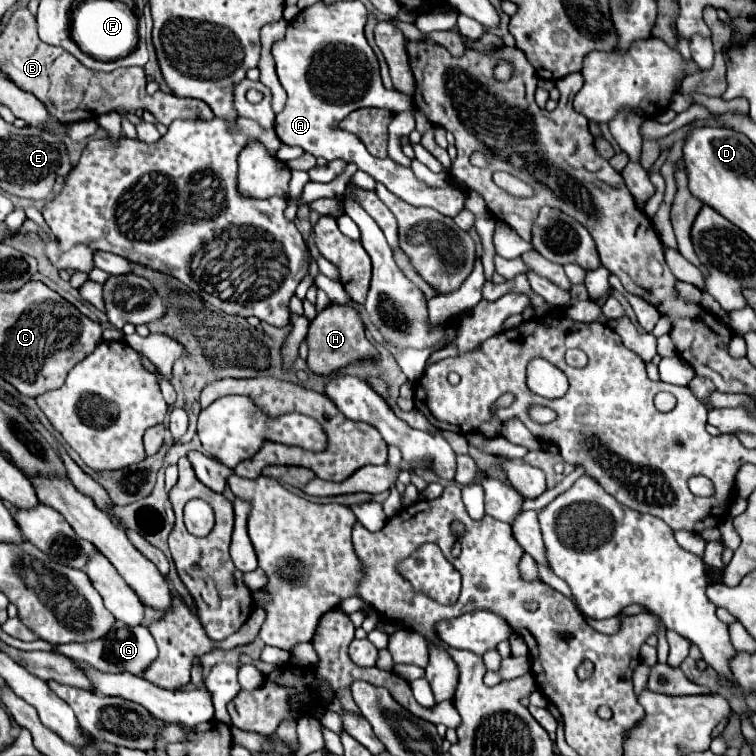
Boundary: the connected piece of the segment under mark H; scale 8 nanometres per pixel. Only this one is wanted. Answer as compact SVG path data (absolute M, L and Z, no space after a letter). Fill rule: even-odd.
M331 304L323 312L319 312L317 318L309 326L307 342L309 342L307 364L317 374L331 374L361 358L377 358L375 346L371 346L371 342L365 338L365 326L363 326L361 316L349 306Z

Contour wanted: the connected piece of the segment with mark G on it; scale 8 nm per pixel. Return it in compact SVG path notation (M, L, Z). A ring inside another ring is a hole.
M115 622L111 628L111 634L107 638L99 638L97 642L69 642L57 646L57 652L75 660L83 660L91 664L93 668L101 672L131 672L141 674L155 658L157 658L157 646L153 636L147 632L145 626L127 626L123 622Z

